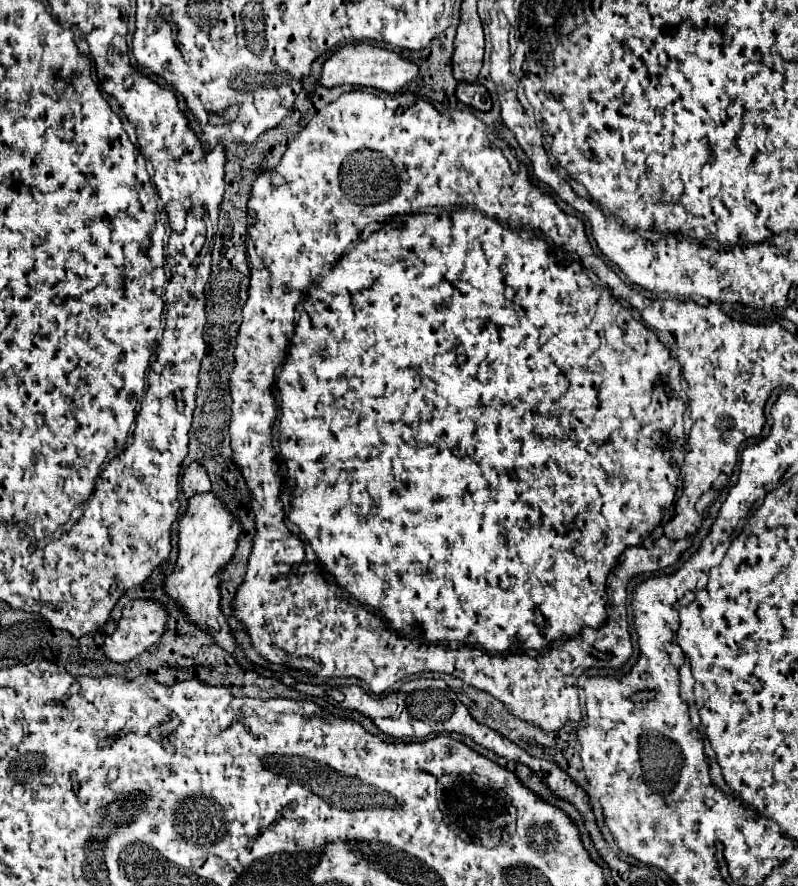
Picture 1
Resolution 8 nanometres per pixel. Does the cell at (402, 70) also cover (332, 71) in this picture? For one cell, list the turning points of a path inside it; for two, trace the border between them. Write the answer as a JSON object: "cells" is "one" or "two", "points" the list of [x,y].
{"cells":"one","points":[[366,66]]}

